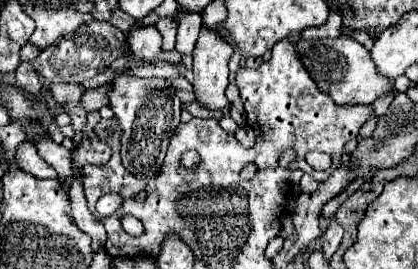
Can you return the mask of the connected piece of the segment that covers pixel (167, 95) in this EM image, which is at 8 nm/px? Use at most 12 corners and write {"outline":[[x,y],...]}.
{"outline":[[117,75],[121,159],[159,173],[181,99],[167,79]]}

